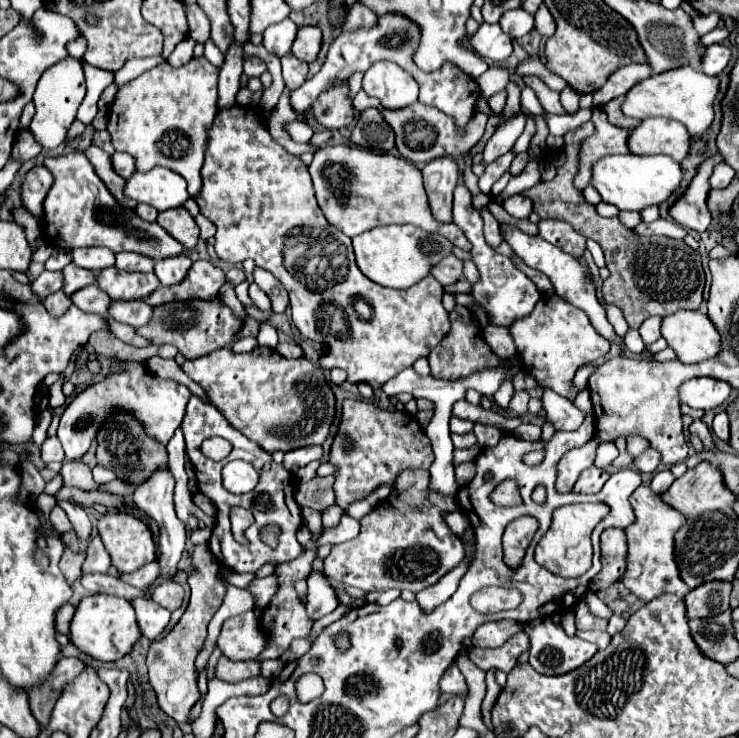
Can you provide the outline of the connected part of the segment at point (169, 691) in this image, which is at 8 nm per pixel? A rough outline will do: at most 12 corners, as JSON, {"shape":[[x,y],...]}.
{"shape":[[207,546],[193,552],[191,598],[147,654],[159,708],[187,722],[195,658],[227,584]]}

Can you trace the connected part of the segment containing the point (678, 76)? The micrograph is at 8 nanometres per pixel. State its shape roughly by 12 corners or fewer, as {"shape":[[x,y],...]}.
{"shape":[[695,66],[651,76],[627,92],[623,114],[709,130],[719,78]]}

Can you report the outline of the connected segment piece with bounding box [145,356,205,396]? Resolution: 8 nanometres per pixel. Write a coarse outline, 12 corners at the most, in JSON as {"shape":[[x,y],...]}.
{"shape":[[149,358],[147,368],[159,378],[179,382],[191,394],[205,396],[175,360]]}

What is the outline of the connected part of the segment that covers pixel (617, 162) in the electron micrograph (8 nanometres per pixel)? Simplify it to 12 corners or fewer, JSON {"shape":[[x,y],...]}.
{"shape":[[617,154],[591,184],[619,210],[669,200],[683,180],[669,156]]}

